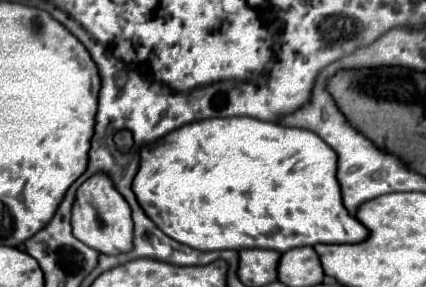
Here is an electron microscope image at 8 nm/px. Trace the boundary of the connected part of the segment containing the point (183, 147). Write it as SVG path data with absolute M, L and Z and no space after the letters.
M212 117L186 123L140 151L140 167L132 183L136 199L144 213L172 239L200 249L252 249L260 247L284 253L300 245L316 243L360 243L368 229L340 203L340 185L336 183L336 153L312 131L284 127L272 121L252 117Z

